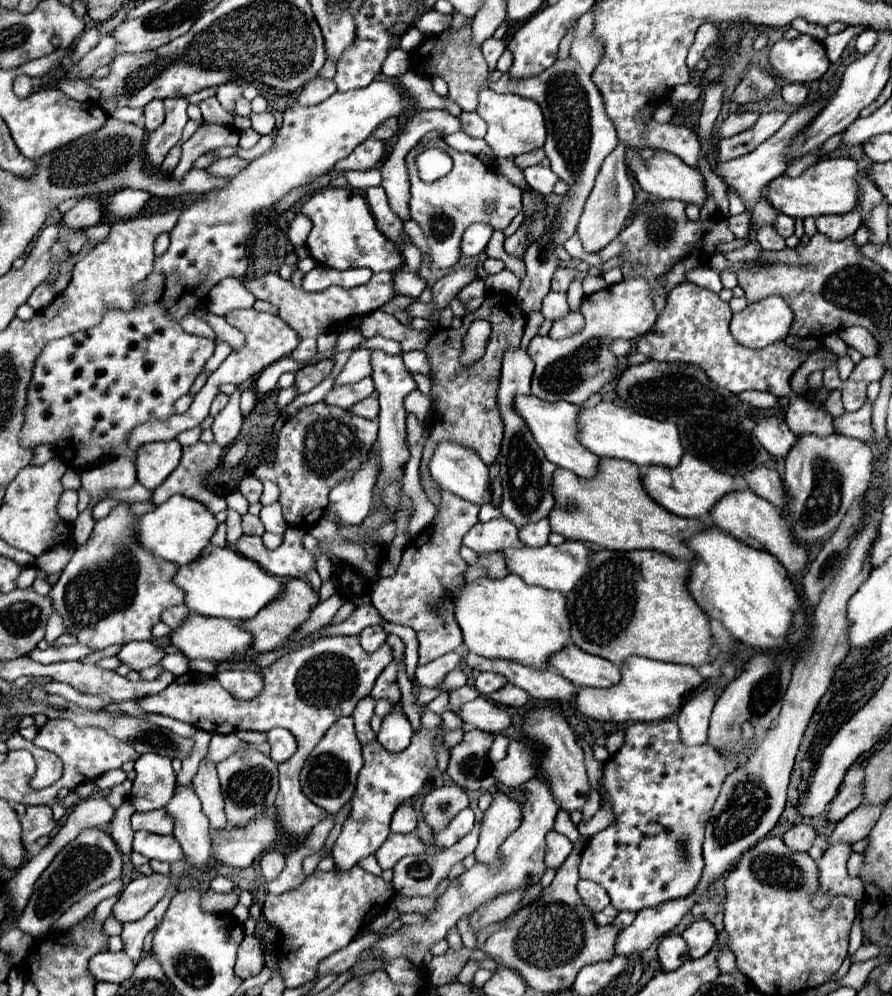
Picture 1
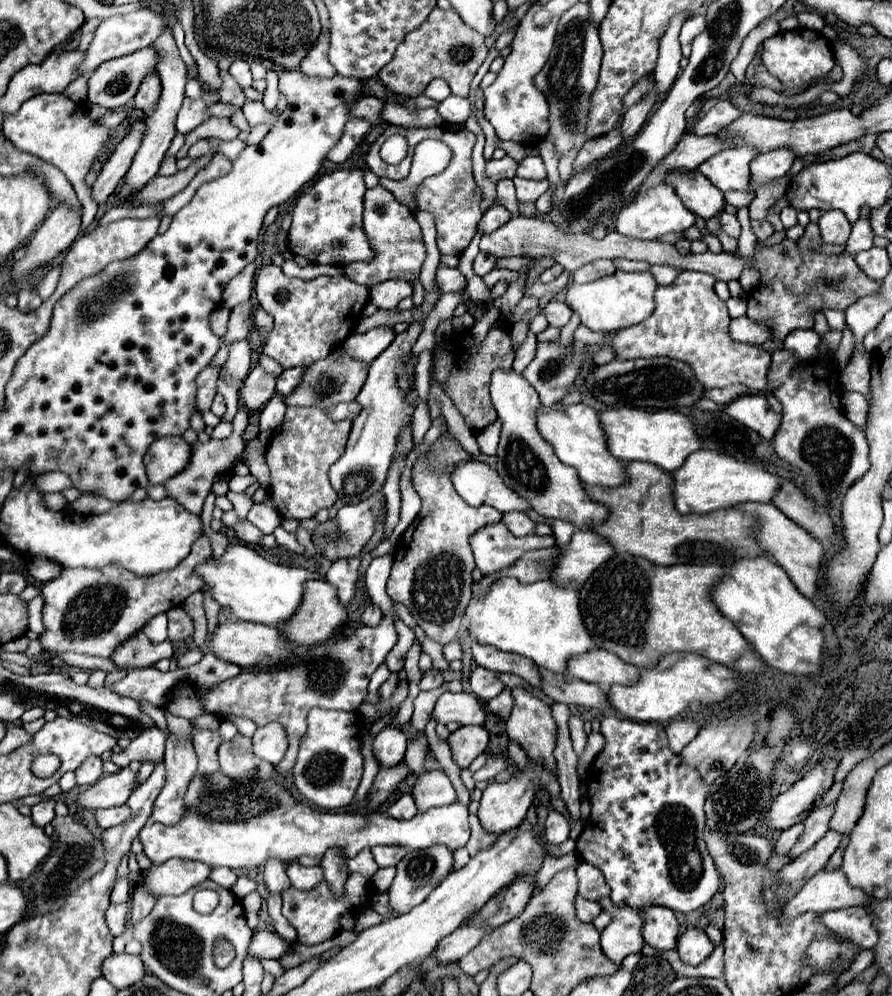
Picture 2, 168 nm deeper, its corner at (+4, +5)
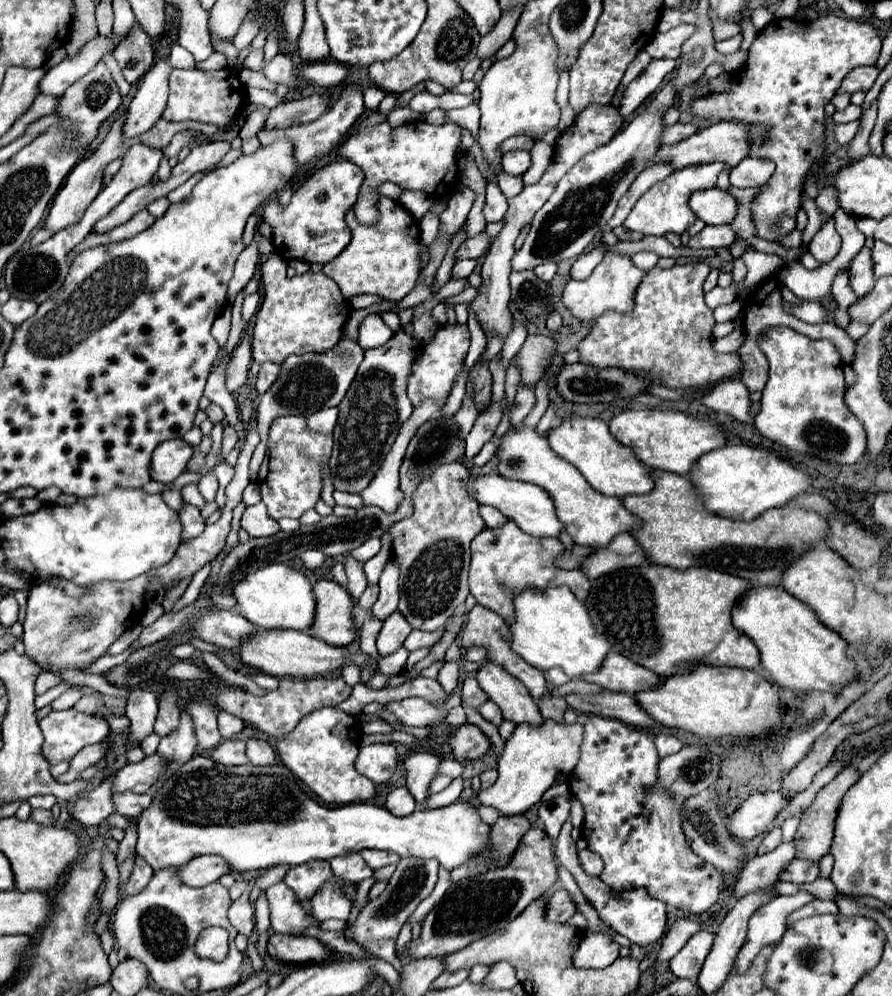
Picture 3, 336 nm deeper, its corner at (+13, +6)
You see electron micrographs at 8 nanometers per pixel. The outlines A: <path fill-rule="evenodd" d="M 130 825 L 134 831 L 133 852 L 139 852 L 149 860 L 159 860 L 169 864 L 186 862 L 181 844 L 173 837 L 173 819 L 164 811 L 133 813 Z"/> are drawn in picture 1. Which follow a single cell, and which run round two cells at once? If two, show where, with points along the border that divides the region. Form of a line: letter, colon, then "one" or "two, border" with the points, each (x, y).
A: two, border (134, 832), (143, 829), (156, 834), (171, 835)

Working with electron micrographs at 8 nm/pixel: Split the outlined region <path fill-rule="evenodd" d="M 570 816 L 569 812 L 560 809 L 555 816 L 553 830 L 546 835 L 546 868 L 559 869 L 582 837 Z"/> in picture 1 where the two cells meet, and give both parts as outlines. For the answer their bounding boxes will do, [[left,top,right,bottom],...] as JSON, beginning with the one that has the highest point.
[[554,809,582,845],[546,829,574,869]]

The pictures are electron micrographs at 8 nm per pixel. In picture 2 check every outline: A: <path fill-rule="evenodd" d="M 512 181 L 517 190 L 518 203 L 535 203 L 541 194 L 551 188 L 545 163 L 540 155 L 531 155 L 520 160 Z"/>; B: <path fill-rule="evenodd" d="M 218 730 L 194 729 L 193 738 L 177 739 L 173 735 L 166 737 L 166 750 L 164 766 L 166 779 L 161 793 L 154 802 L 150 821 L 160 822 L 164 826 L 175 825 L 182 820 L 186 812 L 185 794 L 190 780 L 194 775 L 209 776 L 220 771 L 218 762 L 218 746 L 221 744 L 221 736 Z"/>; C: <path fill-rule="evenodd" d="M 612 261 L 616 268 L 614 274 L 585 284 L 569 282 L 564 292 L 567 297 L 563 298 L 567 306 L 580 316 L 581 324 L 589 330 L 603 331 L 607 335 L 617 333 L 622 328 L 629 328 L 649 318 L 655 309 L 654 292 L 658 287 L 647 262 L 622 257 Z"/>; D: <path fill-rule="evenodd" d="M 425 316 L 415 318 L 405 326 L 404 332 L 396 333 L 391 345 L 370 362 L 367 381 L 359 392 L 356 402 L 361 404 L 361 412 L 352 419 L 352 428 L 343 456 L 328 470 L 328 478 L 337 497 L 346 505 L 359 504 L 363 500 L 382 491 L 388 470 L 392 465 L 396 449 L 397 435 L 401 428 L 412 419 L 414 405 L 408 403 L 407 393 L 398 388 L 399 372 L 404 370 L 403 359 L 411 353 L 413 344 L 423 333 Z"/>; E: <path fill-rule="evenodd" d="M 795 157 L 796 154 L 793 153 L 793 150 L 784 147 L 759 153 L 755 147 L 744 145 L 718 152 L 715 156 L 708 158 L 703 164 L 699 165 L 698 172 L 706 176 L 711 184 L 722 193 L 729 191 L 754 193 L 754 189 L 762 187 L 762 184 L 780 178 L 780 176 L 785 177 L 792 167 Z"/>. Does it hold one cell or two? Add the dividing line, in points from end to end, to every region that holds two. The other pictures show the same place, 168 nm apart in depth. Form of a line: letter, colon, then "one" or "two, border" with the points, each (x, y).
A: two, border (516, 176), (528, 179), (546, 179)
B: two, border (191, 740), (191, 745), (197, 759), (196, 774)
C: two, border (648, 269), (632, 270), (616, 271)
D: one
E: two, border (760, 153), (749, 165), (751, 185), (754, 188)

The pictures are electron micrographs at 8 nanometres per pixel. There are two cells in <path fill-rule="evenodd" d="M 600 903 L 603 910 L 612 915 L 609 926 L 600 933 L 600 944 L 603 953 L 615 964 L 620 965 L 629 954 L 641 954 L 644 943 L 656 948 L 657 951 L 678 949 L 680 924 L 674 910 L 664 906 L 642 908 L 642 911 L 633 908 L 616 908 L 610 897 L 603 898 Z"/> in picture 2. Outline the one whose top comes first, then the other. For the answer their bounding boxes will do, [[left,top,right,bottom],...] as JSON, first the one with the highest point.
[[600,897,644,964],[642,906,680,951]]

